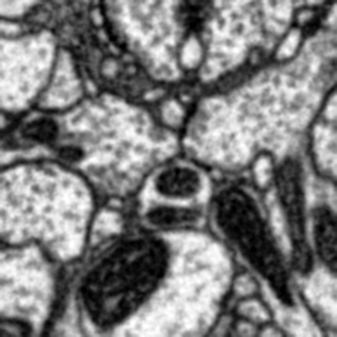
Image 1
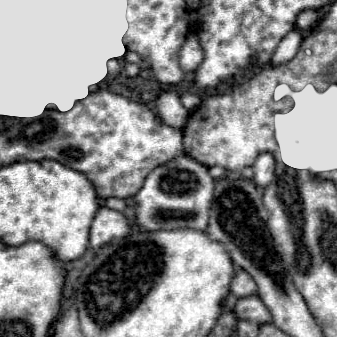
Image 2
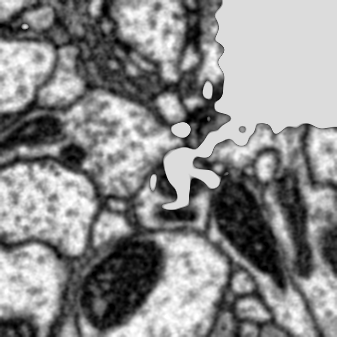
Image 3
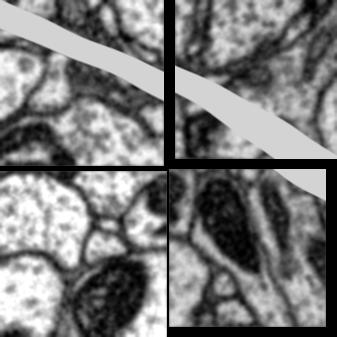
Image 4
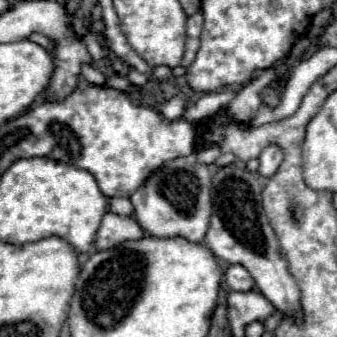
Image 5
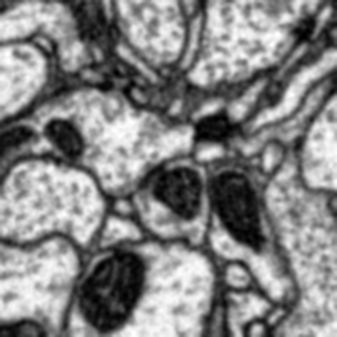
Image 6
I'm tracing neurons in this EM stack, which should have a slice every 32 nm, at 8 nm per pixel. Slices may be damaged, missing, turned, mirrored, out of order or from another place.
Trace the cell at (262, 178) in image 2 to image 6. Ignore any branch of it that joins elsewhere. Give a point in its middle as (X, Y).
(272, 157)

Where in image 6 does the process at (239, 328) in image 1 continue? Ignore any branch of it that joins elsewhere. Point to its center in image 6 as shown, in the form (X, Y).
(257, 333)

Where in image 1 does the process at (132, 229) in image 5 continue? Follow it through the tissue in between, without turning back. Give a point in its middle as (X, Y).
(109, 224)

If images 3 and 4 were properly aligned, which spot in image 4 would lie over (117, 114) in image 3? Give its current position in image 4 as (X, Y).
(105, 125)

